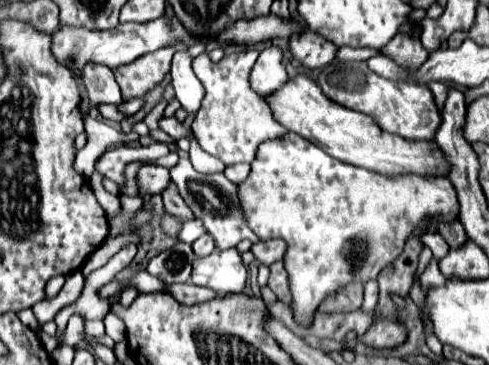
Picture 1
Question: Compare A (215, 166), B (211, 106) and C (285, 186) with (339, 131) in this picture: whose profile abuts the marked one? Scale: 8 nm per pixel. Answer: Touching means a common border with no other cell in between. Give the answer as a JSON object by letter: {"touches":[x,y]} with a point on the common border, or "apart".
{"A":"apart","B":{"touches":[274,115]},"C":{"touches":[361,166]}}

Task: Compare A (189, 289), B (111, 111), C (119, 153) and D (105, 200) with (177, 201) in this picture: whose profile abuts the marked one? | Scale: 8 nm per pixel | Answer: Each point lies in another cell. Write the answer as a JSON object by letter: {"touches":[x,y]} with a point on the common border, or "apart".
{"A":"apart","B":"apart","C":"apart","D":"apart"}

